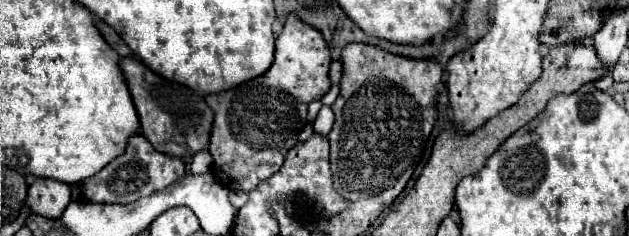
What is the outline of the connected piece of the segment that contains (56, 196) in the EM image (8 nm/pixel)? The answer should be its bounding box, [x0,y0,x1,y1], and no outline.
[26,178,72,218]

